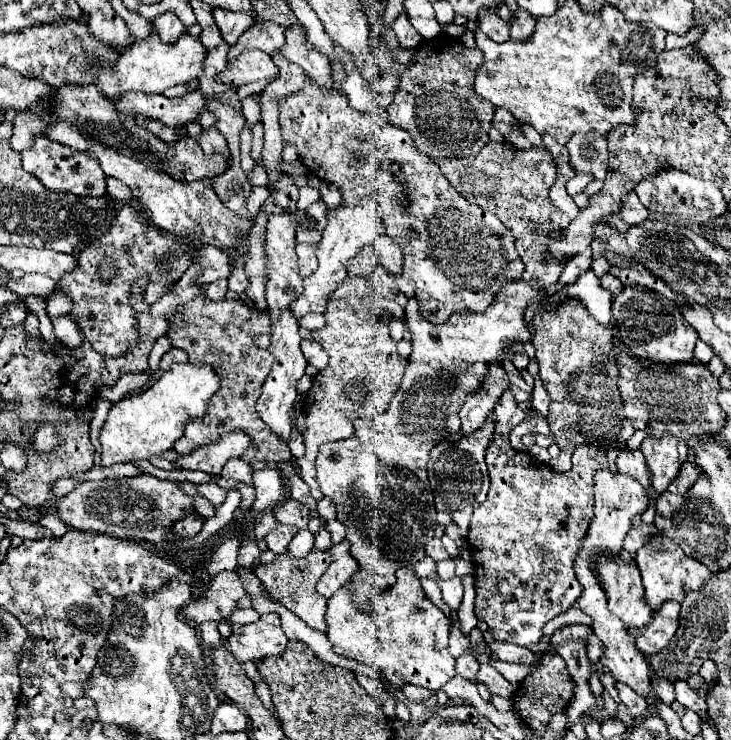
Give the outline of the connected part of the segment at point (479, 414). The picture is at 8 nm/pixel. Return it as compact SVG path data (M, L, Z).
M497 360L489 362L489 376L485 376L485 382L477 392L471 392L459 412L459 418L463 422L463 434L471 434L481 424L485 424L487 414L493 410L495 402L499 400L501 392L509 388L509 376L503 370L503 364Z

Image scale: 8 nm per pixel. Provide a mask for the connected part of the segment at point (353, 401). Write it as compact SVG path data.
M345 304L329 308L325 312L327 324L313 332L313 340L329 354L329 366L319 370L313 378L313 386L303 402L305 420L305 454L297 458L301 478L309 484L315 500L323 498L315 480L317 448L329 440L343 440L353 436L353 420L357 416L375 416L387 410L387 404L395 396L407 360L399 356L395 342L389 336L389 326L381 326L381 320L367 322L353 314Z

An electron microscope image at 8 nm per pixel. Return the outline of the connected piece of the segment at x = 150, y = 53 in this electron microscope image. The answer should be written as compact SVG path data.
M151 34L145 40L137 40L133 46L129 46L113 64L101 62L97 72L97 88L107 98L121 98L121 94L129 90L141 90L147 94L163 94L163 90L185 84L191 78L197 78L203 73L203 58L205 48L201 46L201 40L189 34L183 34L173 46L161 42L161 38Z

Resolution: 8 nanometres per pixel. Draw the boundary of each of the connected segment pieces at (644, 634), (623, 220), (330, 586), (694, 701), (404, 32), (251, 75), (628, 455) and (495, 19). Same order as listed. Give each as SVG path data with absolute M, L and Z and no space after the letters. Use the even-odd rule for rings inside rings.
M669 600L661 610L653 612L653 620L645 628L629 628L629 634L635 638L635 646L643 654L655 654L663 650L673 638L679 626L679 604Z
M629 192L623 196L621 210L617 212L617 216L609 216L609 220L605 222L607 226L613 226L617 232L627 232L631 226L637 226L647 218L649 218L649 210L641 204L641 200L637 200L635 192Z
M347 540L331 546L329 552L333 556L333 562L323 572L323 576L317 580L317 592L323 598L331 598L337 588L345 586L359 572L359 564L349 554L349 542Z
M681 680L675 682L675 696L679 704L697 712L701 718L705 718L705 700L695 690L691 690L687 682L681 682Z
M401 14L395 24L393 24L393 30L395 30L395 38L399 42L401 48L417 48L417 44L421 44L421 36L417 34L417 30L411 26L409 18L405 14Z
M249 50L237 56L237 60L229 60L227 68L217 76L223 84L229 84L233 88L239 88L249 82L257 82L261 78L275 78L279 74L279 68L273 64L269 54L261 50Z
M621 450L617 458L617 468L623 474L631 474L643 488L651 490L649 468L645 464L645 456L639 450Z
M481 8L481 12L479 12L479 28L491 38L491 40L495 40L495 42L505 42L505 40L509 40L509 26L507 26L507 22L503 22L501 18L499 18L499 14L493 10L493 12L485 12L485 8Z

